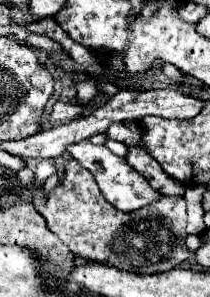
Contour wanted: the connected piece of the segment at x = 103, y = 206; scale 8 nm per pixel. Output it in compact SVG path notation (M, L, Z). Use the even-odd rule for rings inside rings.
M74 159L68 161L66 177L60 185L56 185L46 199L42 197L42 189L36 189L32 203L46 219L52 233L58 235L74 255L86 261L100 261L134 273L160 273L176 269L190 257L190 251L184 245L188 233L186 203L182 197L162 197L144 209L122 213L104 199L92 173ZM142 267L152 271L136 271Z

